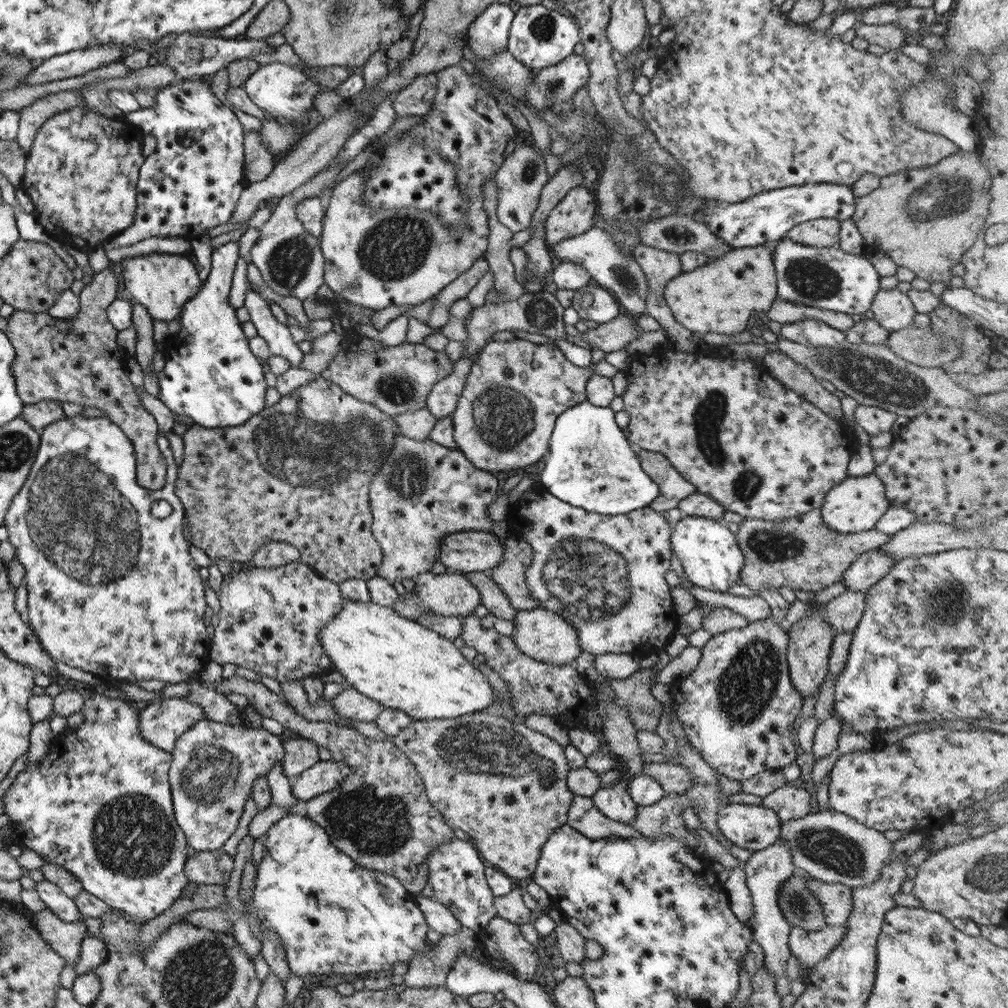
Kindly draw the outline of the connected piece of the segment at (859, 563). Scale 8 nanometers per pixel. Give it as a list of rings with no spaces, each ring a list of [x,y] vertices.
[[[879,548],[869,550],[859,556],[843,574],[841,581],[847,590],[865,592],[876,584],[896,562]]]

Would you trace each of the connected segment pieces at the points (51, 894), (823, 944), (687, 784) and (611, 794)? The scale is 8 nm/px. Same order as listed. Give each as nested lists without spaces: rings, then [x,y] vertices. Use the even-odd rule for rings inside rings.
[[[43,881],[36,883],[34,888],[38,892],[40,899],[46,903],[48,909],[64,922],[77,922],[80,912],[75,904],[75,900],[68,898],[55,883]]]
[[[842,924],[842,926],[828,925],[827,928],[818,932],[791,927],[789,949],[791,954],[797,958],[800,966],[798,981],[805,979],[808,972],[840,944],[846,930],[848,930],[846,924]]]
[[[652,762],[645,764],[643,774],[657,780],[666,794],[683,794],[691,788],[695,780],[684,765]]]
[[[616,755],[614,759],[616,759],[615,768],[622,773],[621,778],[611,786],[600,787],[592,799],[599,811],[610,820],[618,821],[620,824],[630,824],[637,813],[637,804],[629,793],[631,776],[624,761]]]

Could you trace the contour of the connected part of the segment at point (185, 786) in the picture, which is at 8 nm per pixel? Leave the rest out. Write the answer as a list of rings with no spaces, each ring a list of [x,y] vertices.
[[[203,718],[178,738],[171,753],[173,761],[169,770],[169,783],[175,819],[195,852],[206,852],[223,847],[224,842],[236,832],[254,781],[258,777],[266,778],[268,771],[278,761],[281,762],[285,752],[280,736],[268,732],[263,726],[254,729],[248,725],[222,724]]]

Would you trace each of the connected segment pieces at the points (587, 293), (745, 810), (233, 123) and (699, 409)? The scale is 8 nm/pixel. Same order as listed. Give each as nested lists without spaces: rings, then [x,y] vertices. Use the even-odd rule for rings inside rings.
[[[595,283],[575,290],[572,302],[579,318],[591,321],[593,325],[610,322],[622,312],[610,291]]]
[[[724,803],[717,813],[721,834],[740,848],[756,851],[779,840],[781,820],[771,808],[746,803]]]
[[[199,78],[196,80],[184,80],[183,83],[173,82],[170,86],[162,89],[158,93],[154,93],[155,103],[154,107],[141,108],[140,110],[129,112],[125,118],[126,121],[136,125],[144,135],[151,134],[156,138],[157,145],[156,150],[145,158],[142,166],[139,170],[139,180],[137,184],[136,193],[136,210],[133,223],[131,227],[128,227],[125,231],[122,231],[117,237],[112,237],[108,241],[102,244],[105,251],[114,250],[114,248],[124,248],[124,246],[132,246],[136,242],[142,242],[146,238],[152,238],[152,236],[159,236],[160,238],[166,238],[168,236],[182,236],[188,234],[188,232],[194,232],[198,234],[204,234],[206,230],[220,226],[220,224],[226,224],[232,218],[235,211],[238,199],[244,191],[246,186],[244,178],[244,149],[243,149],[243,127],[236,114],[225,105],[212,93],[210,85],[202,83]]]
[[[669,345],[664,346],[664,348],[660,348],[660,352],[644,352],[635,353],[631,355],[631,363],[626,368],[626,376],[628,380],[628,387],[626,388],[626,392],[621,396],[624,402],[624,407],[626,412],[630,414],[629,426],[626,429],[627,437],[632,446],[634,448],[639,448],[642,450],[650,451],[650,452],[658,452],[662,454],[671,465],[686,479],[688,482],[691,482],[693,486],[696,487],[698,493],[706,494],[710,498],[713,498],[718,504],[721,504],[725,510],[730,510],[730,512],[736,512],[736,514],[746,519],[761,519],[766,521],[778,521],[778,520],[786,520],[790,518],[796,518],[796,516],[802,516],[802,514],[806,514],[805,512],[819,509],[824,502],[826,493],[834,488],[835,484],[840,484],[844,479],[846,479],[848,474],[848,463],[850,463],[851,457],[858,450],[860,442],[857,441],[853,431],[843,422],[839,422],[837,420],[832,419],[830,416],[821,412],[815,404],[812,404],[806,401],[800,394],[793,392],[791,389],[786,389],[784,385],[782,385],[777,379],[769,373],[769,371],[762,364],[756,363],[754,360],[733,360],[732,358],[724,358],[724,360],[719,360],[717,357],[714,358],[705,358],[702,355],[696,355],[692,352],[682,352],[675,351],[675,354],[672,355],[672,350]]]

